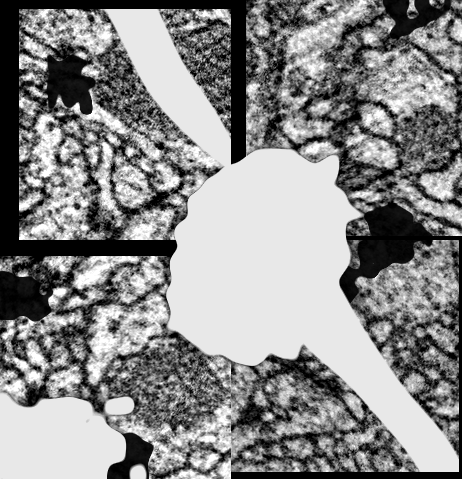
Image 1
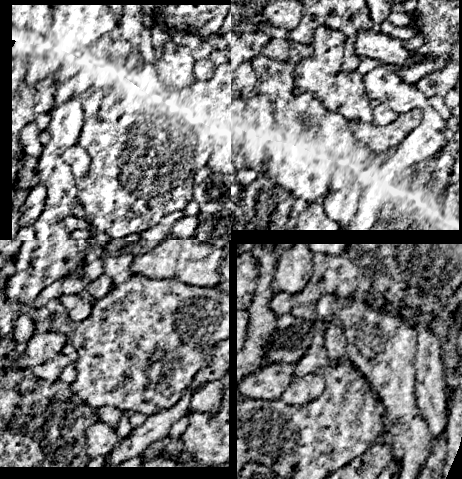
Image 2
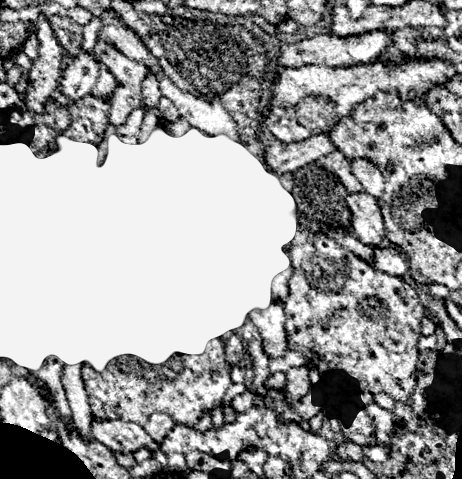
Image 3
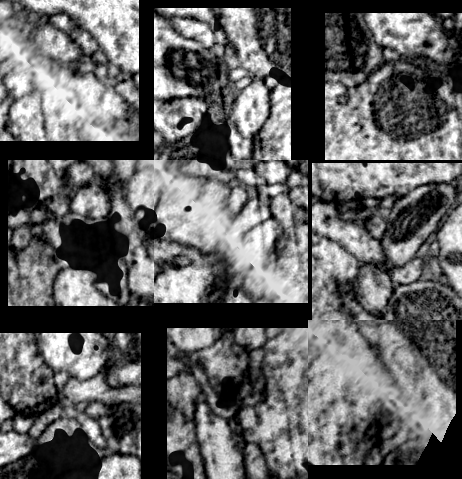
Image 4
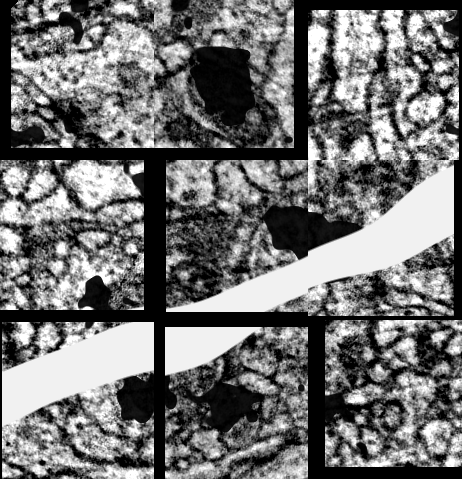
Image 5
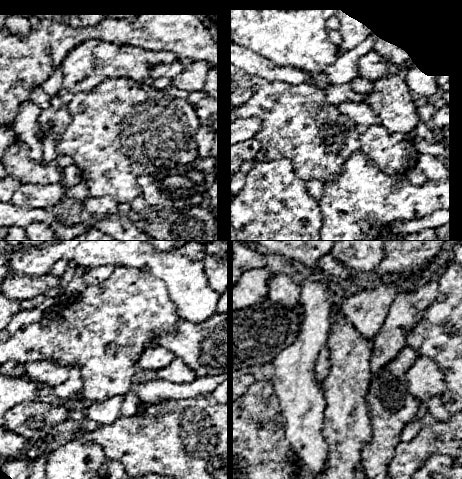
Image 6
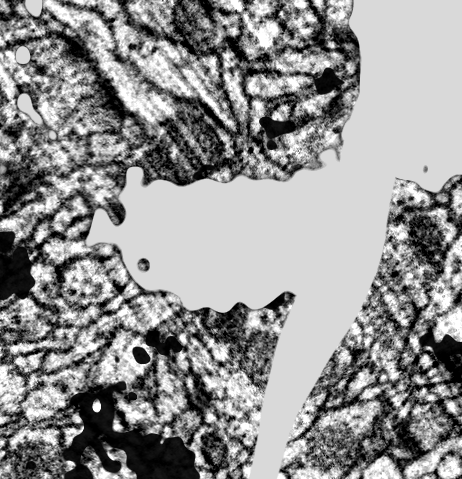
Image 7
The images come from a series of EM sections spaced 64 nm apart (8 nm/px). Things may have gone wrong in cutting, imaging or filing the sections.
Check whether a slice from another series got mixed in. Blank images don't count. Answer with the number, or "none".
4

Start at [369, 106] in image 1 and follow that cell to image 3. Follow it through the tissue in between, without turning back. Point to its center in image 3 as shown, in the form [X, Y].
[370, 176]

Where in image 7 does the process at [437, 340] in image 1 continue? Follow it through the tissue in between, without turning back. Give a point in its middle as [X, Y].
[8, 390]

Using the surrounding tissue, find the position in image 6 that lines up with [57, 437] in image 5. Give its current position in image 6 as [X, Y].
[57, 60]

